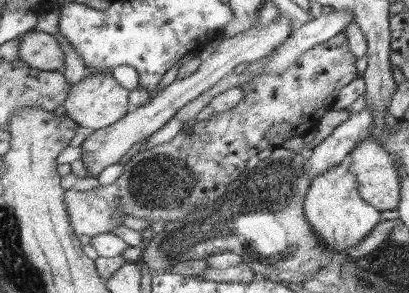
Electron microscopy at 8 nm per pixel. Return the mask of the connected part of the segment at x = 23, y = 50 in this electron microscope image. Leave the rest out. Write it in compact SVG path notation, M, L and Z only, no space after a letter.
M29 30L18 37L18 59L41 71L63 71L65 56L53 34Z

